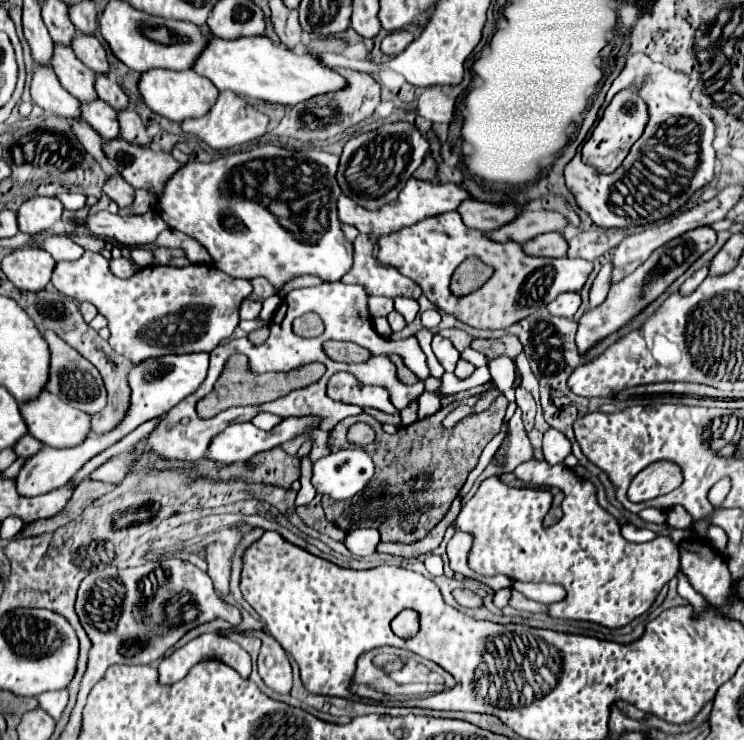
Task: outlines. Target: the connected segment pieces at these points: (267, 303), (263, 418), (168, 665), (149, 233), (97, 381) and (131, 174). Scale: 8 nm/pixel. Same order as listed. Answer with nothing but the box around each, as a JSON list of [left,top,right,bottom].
[[259,296,281,320],[251,412,281,430],[159,634,251,684],[85,212,167,246],[43,330,107,416],[105,138,183,198]]

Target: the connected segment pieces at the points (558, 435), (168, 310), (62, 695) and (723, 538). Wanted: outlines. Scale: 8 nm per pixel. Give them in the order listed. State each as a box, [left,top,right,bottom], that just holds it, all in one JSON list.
[[543,428,571,464],[51,252,251,364],[39,690,69,720],[711,526,727,552]]

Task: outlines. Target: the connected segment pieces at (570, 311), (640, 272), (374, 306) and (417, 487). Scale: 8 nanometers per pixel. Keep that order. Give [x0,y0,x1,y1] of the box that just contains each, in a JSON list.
[[547,294,581,318],[575,226,717,354],[368,296,394,318],[321,396,507,544]]

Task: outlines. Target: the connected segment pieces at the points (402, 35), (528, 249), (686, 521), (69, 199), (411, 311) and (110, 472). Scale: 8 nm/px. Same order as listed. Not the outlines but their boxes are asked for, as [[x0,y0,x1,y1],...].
[[381,30,413,56],[523,232,567,258],[668,505,693,528],[55,192,85,210],[395,296,419,322],[91,456,129,482]]

